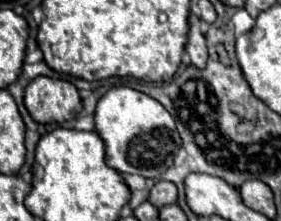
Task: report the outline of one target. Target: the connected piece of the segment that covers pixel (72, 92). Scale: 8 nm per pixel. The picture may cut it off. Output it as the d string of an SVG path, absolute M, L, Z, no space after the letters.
M41 75L27 85L25 107L37 123L63 123L73 119L83 103L73 83Z

